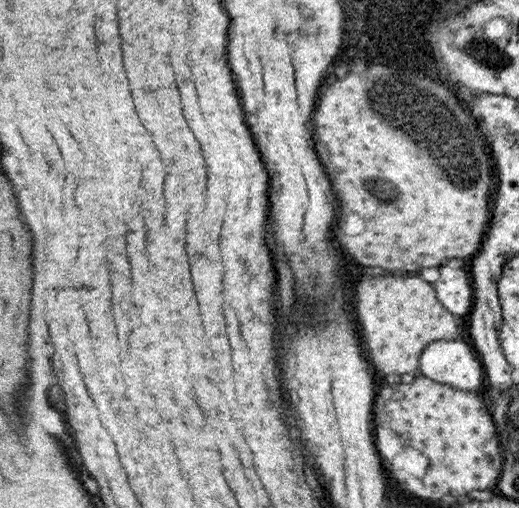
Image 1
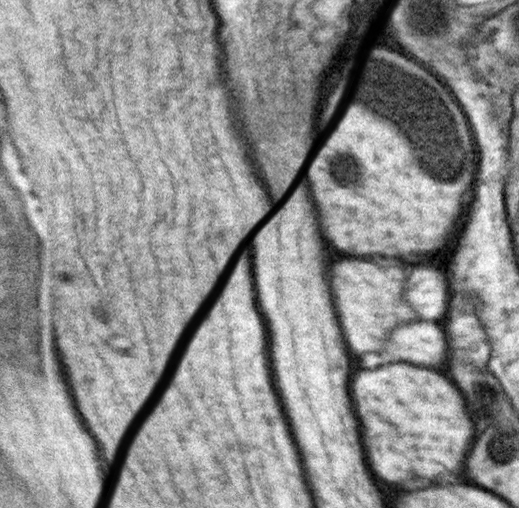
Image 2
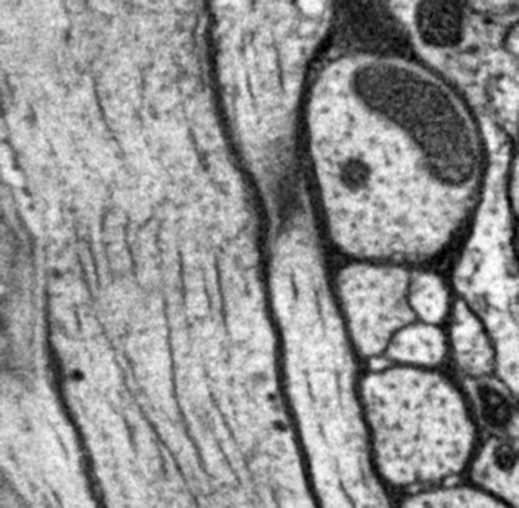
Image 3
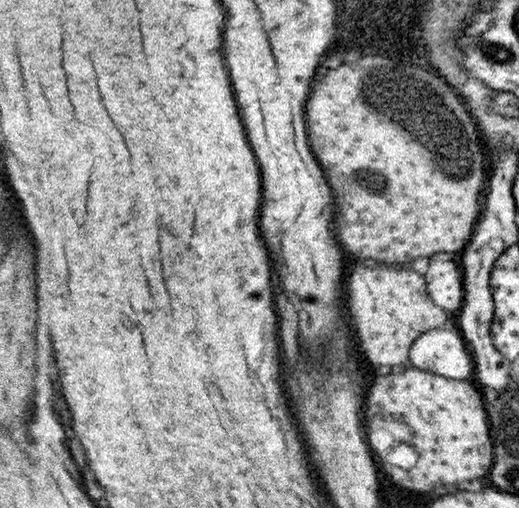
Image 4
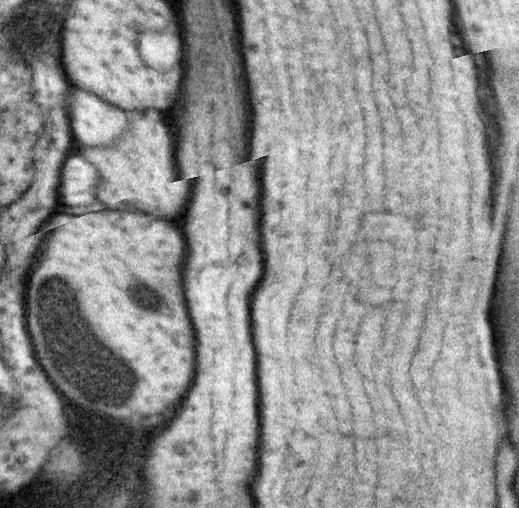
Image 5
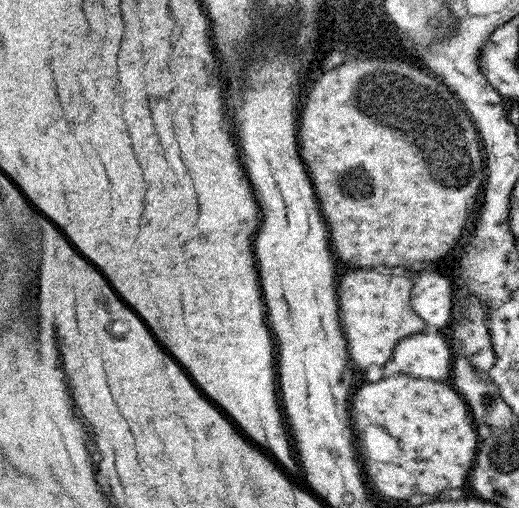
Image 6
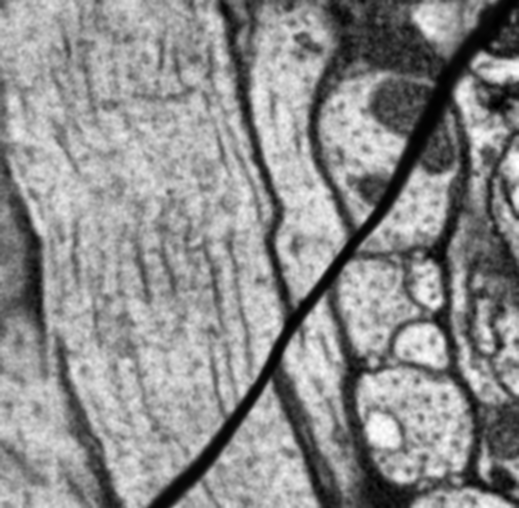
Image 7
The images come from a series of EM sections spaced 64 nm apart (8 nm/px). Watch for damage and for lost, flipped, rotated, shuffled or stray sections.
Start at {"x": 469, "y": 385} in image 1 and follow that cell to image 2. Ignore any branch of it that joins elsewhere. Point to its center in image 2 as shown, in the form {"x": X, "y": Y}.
{"x": 422, "y": 343}

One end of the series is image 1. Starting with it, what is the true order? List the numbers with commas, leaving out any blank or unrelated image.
1, 4, 5, 7, 6, 2, 3

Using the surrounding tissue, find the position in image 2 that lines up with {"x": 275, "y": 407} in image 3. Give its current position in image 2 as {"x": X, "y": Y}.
{"x": 263, "y": 400}

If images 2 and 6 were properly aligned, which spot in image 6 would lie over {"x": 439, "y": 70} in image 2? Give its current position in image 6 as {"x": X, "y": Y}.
{"x": 449, "y": 80}

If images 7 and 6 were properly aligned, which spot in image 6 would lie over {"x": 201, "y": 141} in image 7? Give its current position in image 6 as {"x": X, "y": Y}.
{"x": 182, "y": 140}

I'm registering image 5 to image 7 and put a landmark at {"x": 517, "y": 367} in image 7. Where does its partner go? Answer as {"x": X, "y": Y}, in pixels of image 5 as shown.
{"x": 14, "y": 85}

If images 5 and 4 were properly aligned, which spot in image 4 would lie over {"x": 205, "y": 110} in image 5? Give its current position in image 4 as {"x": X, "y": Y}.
{"x": 331, "y": 381}

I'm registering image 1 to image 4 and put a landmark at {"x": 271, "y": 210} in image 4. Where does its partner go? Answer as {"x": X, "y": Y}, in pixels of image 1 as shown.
{"x": 275, "y": 217}

